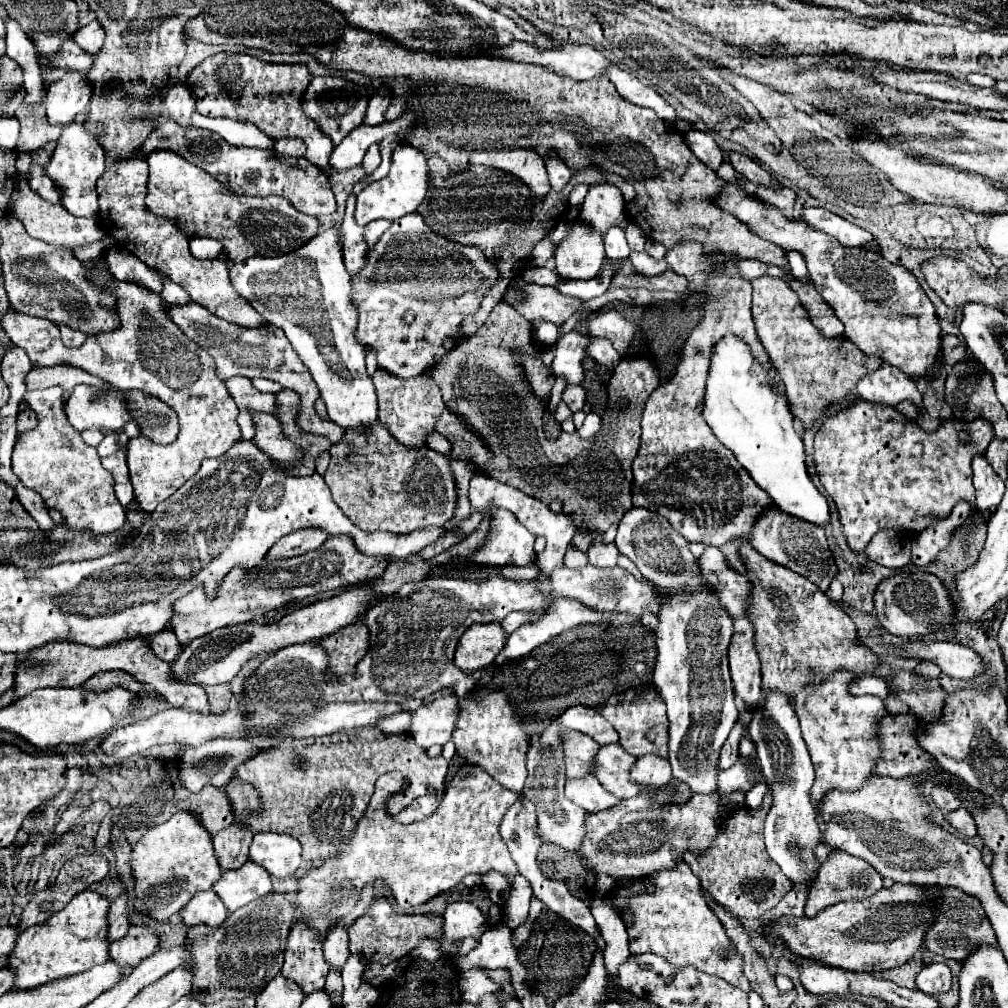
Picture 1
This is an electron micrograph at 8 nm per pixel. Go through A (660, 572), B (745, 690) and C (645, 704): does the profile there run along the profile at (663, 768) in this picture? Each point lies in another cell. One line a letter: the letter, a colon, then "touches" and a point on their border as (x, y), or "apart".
A: touches (670, 767)
B: apart
C: touches (653, 754)

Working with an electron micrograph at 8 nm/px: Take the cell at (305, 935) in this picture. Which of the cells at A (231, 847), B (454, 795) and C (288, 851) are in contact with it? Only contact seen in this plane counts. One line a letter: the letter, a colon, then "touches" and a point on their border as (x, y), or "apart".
A: apart
B: touches (310, 925)
C: apart

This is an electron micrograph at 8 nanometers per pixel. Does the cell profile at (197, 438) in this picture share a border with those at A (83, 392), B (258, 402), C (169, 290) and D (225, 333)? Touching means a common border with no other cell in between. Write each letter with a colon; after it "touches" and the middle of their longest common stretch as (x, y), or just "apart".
A: touches (115, 385)
B: touches (237, 408)
C: touches (163, 299)
D: touches (185, 333)

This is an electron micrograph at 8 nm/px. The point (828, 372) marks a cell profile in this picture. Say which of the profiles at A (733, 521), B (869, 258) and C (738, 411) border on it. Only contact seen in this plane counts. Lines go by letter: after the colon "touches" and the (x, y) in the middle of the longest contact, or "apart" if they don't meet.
A: touches (759, 337)
B: touches (862, 350)
C: touches (789, 408)

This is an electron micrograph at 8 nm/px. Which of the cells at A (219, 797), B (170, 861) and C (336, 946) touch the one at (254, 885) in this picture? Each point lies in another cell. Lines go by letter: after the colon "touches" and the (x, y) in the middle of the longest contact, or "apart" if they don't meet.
A: apart
B: touches (217, 880)
C: apart

